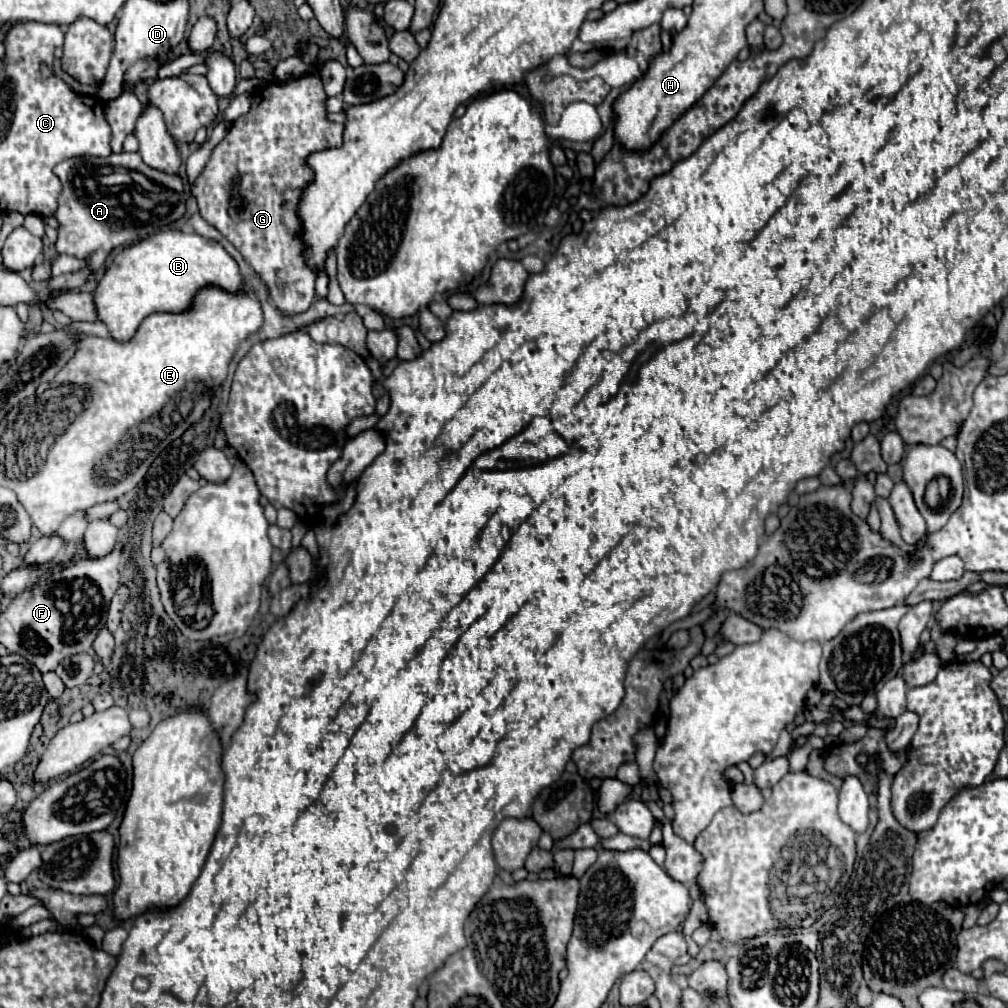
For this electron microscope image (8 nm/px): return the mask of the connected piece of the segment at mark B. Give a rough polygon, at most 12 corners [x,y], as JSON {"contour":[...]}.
{"contour":[[164,230],[120,250],[94,290],[110,338],[182,312],[242,292],[214,240]]}

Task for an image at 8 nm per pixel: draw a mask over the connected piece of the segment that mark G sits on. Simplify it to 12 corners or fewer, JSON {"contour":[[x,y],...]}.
{"contour":[[316,74],[270,82],[192,186],[286,316],[314,302],[296,202],[342,144]]}

